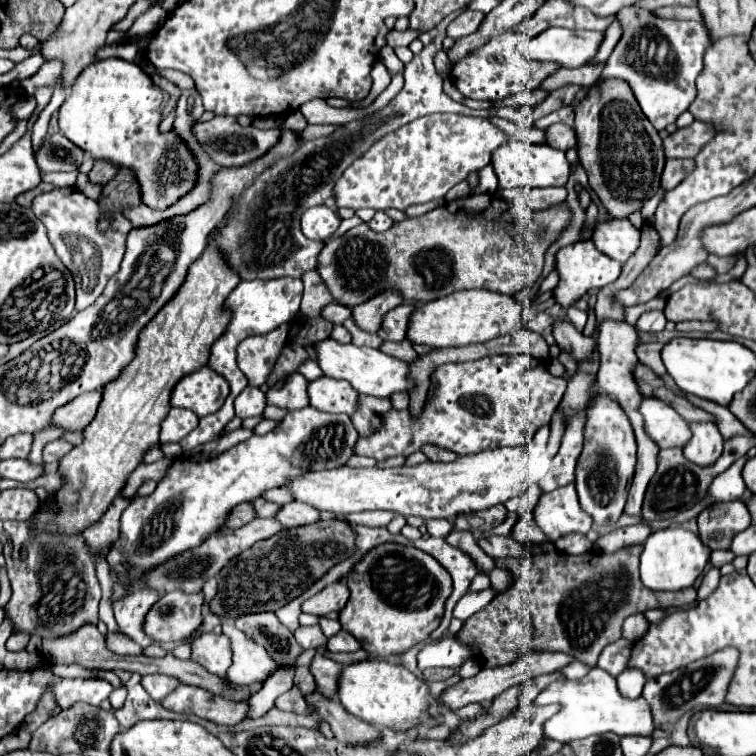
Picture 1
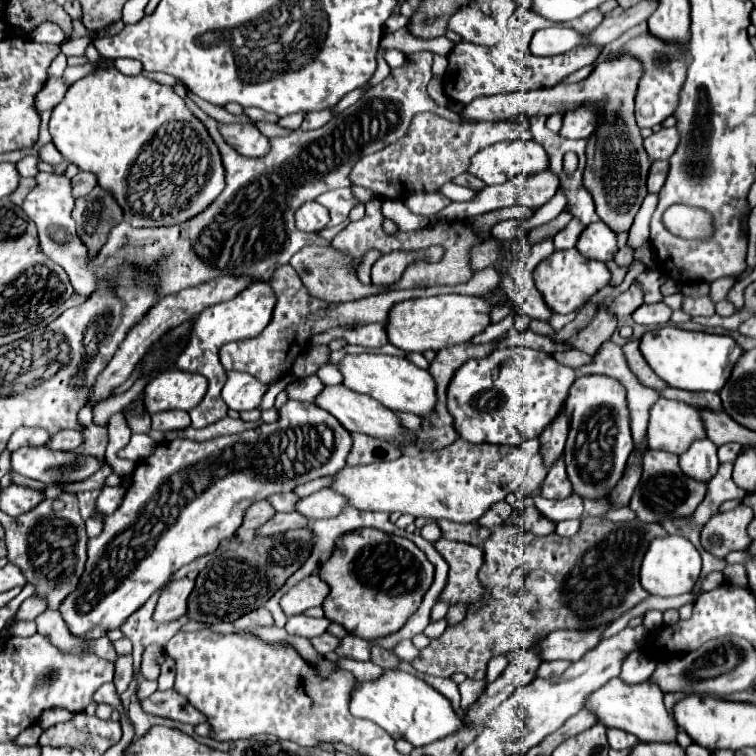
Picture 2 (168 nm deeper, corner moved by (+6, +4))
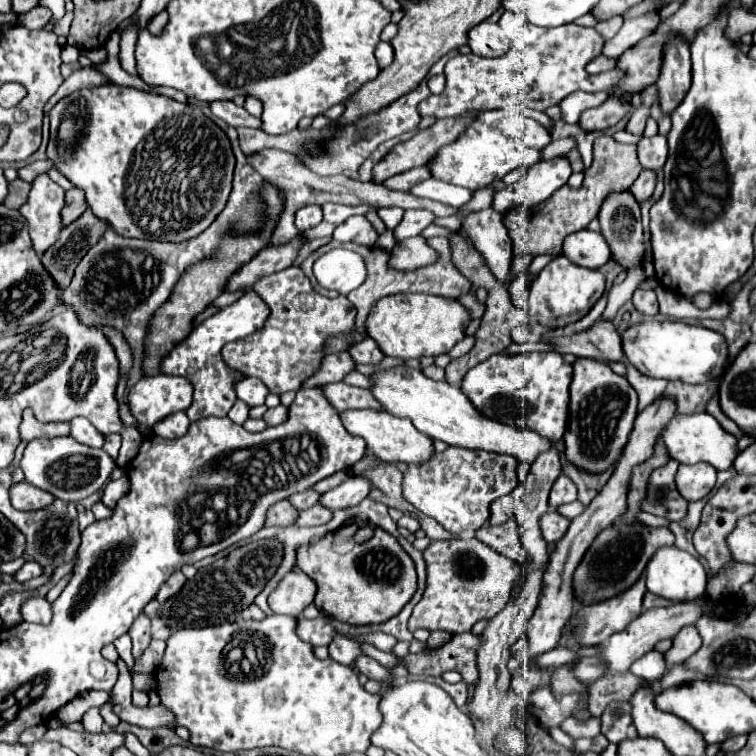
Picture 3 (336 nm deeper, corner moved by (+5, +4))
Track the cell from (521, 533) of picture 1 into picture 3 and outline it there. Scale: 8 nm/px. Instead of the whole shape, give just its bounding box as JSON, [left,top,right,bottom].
[541,511,569,543]

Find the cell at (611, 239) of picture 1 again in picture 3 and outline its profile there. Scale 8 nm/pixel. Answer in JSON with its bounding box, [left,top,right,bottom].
[563,231,611,269]

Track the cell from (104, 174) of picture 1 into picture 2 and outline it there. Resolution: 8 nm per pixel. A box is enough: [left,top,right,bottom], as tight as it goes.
[72,171,98,197]

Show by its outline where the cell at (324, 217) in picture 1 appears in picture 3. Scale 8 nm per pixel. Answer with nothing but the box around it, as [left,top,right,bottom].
[295,205,323,233]

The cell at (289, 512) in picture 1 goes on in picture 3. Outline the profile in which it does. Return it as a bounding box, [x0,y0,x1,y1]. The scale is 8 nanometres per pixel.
[319,475,371,511]

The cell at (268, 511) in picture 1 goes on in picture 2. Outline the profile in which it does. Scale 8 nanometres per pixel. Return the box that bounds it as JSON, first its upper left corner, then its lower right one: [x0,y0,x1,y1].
[266,493,298,511]

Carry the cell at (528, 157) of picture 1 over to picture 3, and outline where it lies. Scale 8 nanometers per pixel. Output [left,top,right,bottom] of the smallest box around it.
[429,111,539,191]

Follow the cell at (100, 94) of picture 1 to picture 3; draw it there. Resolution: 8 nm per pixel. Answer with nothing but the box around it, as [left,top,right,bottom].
[47,83,235,243]

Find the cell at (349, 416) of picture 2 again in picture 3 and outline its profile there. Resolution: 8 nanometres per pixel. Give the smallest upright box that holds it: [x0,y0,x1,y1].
[341,409,435,465]

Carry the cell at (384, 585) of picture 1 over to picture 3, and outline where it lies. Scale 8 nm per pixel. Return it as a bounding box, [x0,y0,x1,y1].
[295,527,417,625]

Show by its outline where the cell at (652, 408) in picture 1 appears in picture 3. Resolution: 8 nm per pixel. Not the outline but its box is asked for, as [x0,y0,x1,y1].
[661,413,737,471]

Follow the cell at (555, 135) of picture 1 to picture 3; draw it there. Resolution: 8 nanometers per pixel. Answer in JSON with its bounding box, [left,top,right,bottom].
[579,95,631,131]

